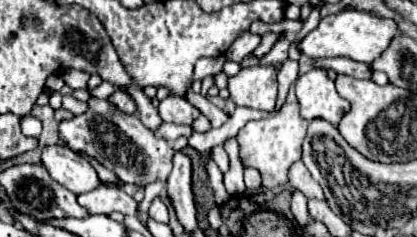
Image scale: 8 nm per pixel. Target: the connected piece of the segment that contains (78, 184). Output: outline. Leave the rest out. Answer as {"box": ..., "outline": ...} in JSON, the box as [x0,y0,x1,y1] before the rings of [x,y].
{"box":[41,145,99,195],"outline":[[[65,145],[43,147],[41,163],[57,183],[67,187],[75,195],[99,187],[99,177],[95,169]]]}

